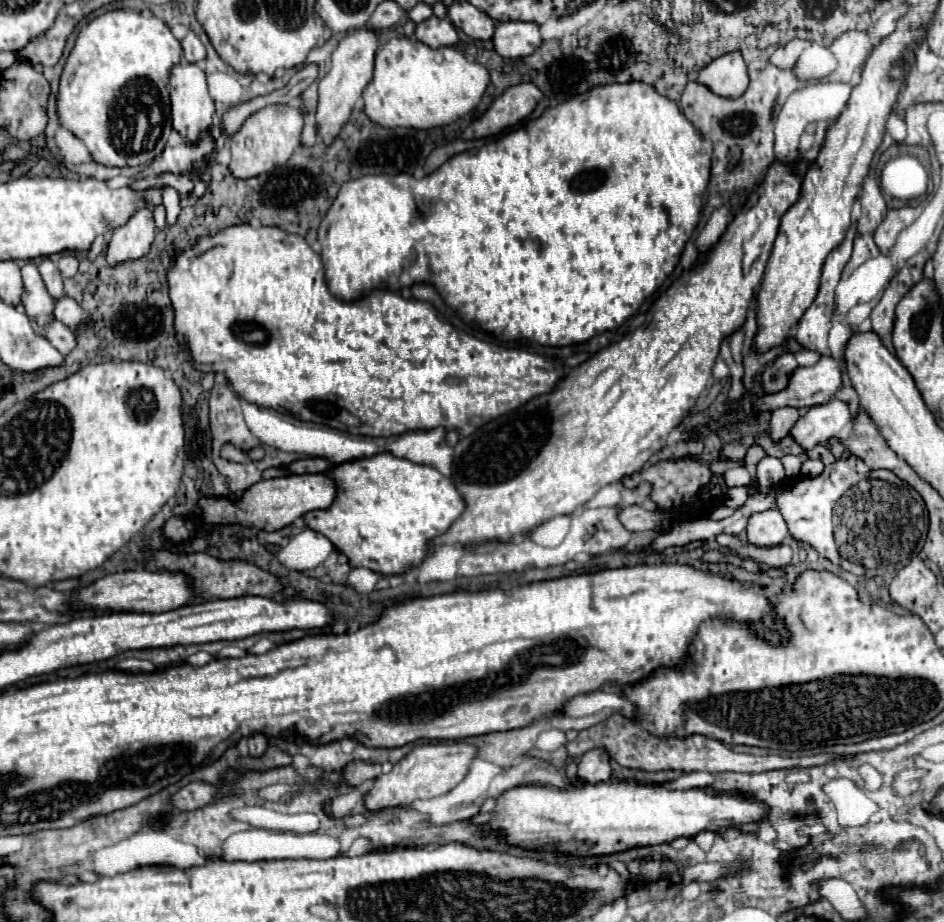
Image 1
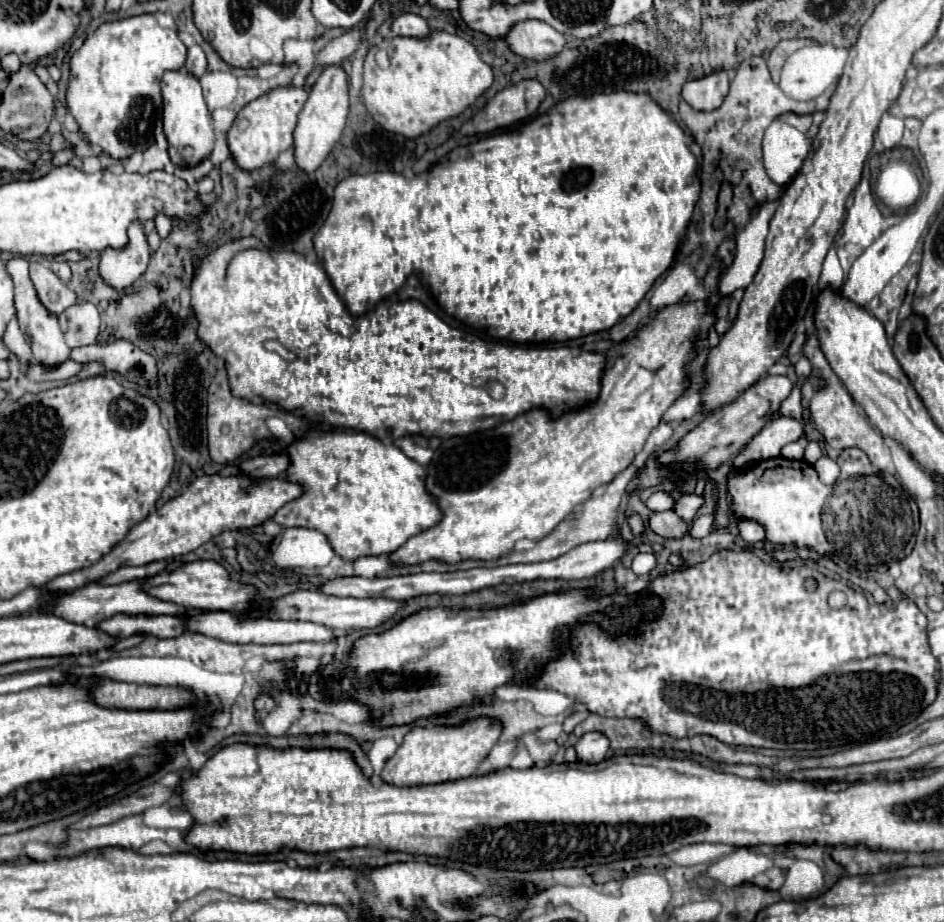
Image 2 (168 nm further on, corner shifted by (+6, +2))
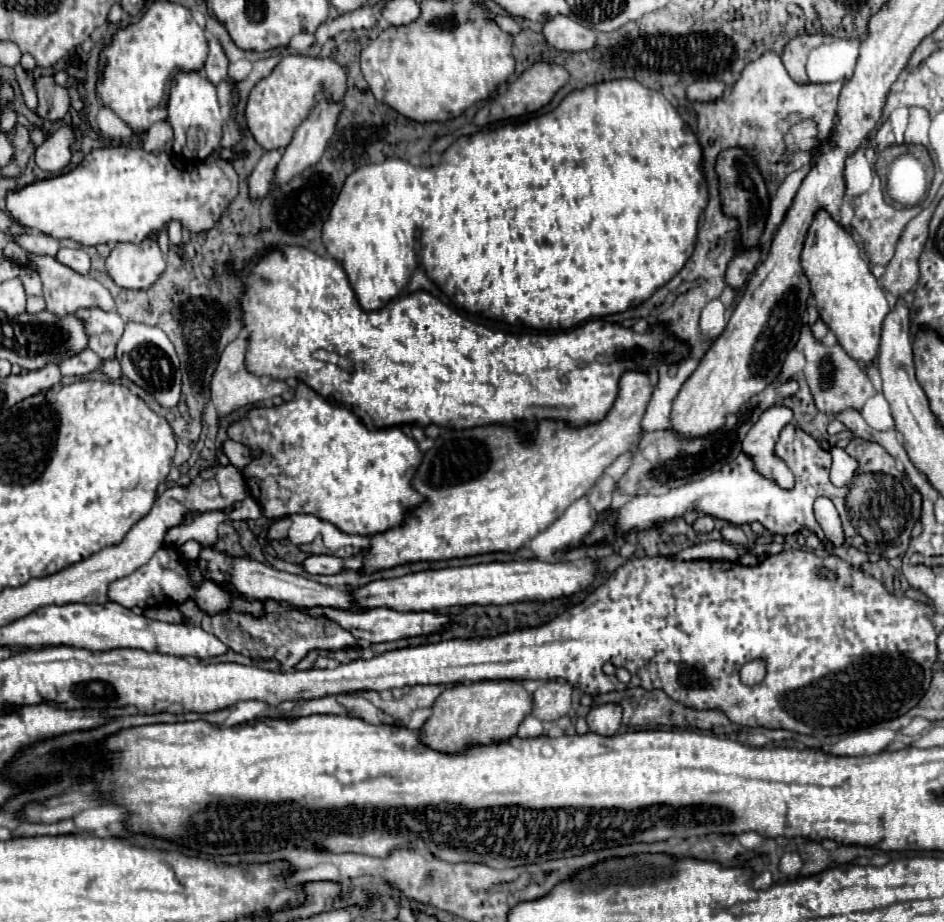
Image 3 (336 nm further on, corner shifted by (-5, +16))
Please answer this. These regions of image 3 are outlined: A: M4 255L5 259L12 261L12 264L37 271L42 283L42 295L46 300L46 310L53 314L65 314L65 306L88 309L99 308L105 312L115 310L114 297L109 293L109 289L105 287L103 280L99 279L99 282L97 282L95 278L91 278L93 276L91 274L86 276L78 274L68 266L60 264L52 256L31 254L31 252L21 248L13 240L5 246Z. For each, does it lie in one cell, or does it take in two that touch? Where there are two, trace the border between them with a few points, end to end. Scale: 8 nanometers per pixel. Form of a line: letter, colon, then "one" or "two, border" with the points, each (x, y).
A: one

